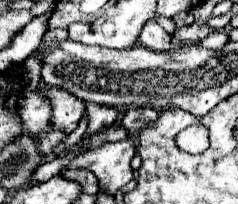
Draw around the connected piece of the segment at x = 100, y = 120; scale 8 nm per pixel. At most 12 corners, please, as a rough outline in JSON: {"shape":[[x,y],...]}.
{"shape":[[88,104],[90,118],[82,146],[88,138],[106,126],[112,126],[118,108]]}

